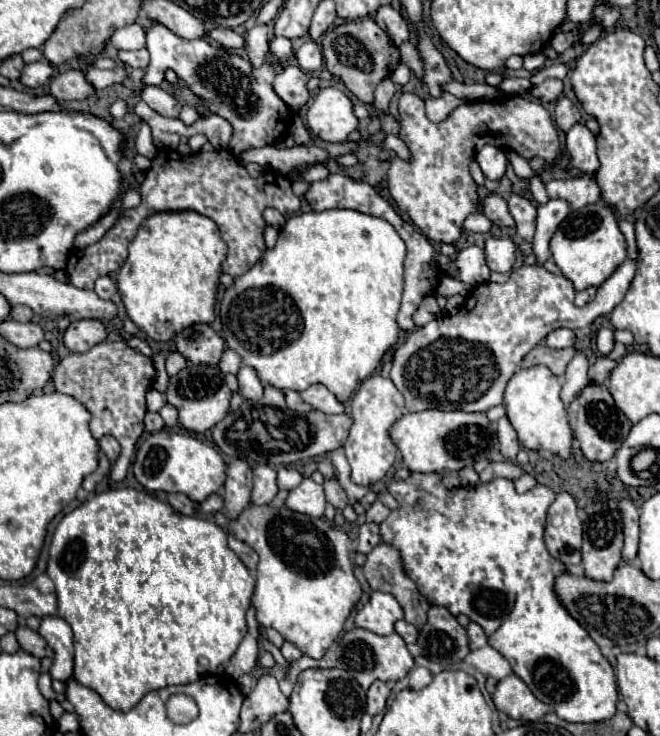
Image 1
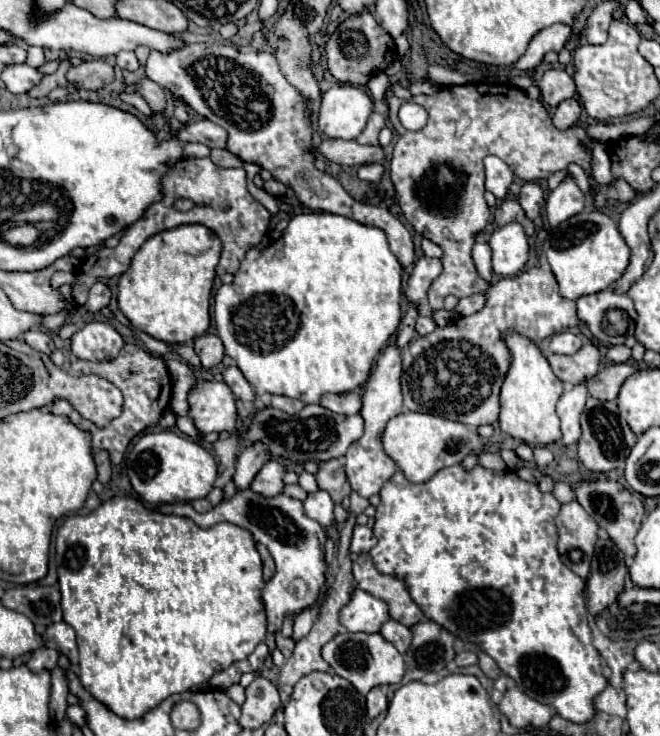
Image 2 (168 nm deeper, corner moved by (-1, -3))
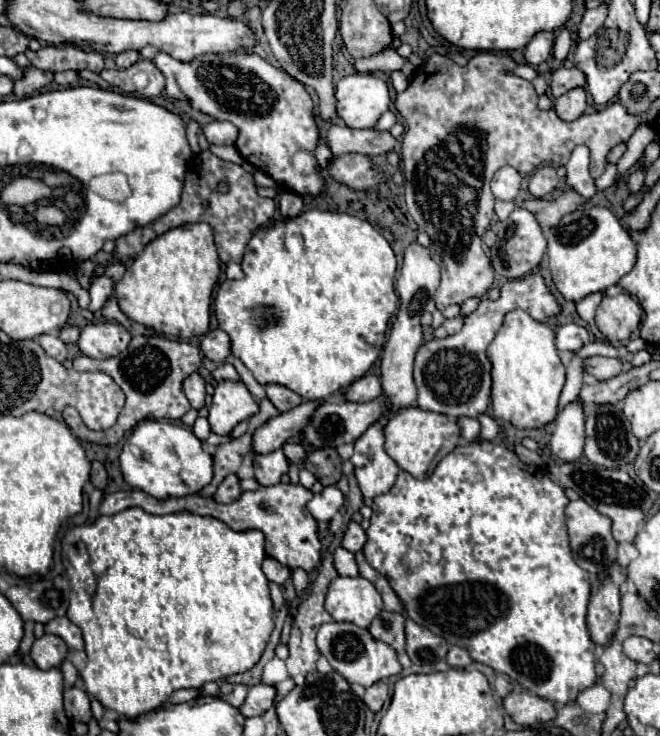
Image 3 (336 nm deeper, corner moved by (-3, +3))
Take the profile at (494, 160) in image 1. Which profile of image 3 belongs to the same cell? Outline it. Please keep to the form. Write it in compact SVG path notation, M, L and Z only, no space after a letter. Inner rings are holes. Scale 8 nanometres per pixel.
M504 166L496 172L496 176L492 180L492 192L494 192L496 200L512 202L520 192L520 184L522 184L522 176L514 168Z

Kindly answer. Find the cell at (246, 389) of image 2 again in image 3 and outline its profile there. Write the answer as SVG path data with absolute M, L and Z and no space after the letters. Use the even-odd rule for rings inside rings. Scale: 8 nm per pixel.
M226 362L226 364L220 364L220 366L212 372L212 378L214 378L216 382L224 382L224 380L238 380L240 376L238 376L236 368Z

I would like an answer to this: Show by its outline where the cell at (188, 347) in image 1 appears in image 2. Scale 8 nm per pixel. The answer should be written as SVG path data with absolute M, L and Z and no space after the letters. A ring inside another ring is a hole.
M202 334L194 338L194 352L198 354L204 368L214 368L224 358L224 344L214 334Z

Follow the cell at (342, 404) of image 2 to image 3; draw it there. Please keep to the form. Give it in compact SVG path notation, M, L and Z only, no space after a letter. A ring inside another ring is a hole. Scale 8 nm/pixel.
M366 374L362 378L358 378L350 388L348 392L344 394L346 400L350 402L370 402L374 398L378 398L382 394L382 386L380 386L380 378L378 376L372 376L372 374Z

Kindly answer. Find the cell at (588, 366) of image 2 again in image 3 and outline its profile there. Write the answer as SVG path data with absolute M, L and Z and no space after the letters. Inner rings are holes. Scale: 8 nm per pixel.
M592 356L584 362L584 370L592 374L596 380L608 380L614 378L624 370L624 362L620 358L604 358L604 356Z

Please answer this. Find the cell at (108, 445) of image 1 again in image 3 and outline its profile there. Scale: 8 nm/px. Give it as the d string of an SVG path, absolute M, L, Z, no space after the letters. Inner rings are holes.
M96 460L92 462L90 482L92 482L96 488L104 490L104 486L106 486L106 470L104 470L104 464L102 464L102 462L96 462Z

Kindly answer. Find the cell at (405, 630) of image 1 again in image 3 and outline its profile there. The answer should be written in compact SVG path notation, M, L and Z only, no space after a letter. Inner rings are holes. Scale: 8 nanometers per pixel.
M382 610L382 612L374 618L374 622L370 624L368 630L370 630L370 634L372 634L376 640L386 642L386 644L392 646L398 654L402 654L402 652L404 652L404 646L406 646L406 642L404 642L404 622L406 622L406 618L404 618L402 614Z

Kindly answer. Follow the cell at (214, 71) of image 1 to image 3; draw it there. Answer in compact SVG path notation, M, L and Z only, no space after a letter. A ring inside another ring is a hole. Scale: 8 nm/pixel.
M160 52L154 58L154 64L160 68L160 72L166 78L166 94L170 98L180 100L180 96L186 96L190 100L192 108L212 116L214 120L232 122L240 132L236 148L242 154L242 158L246 158L252 166L256 166L270 178L274 178L274 182L278 186L282 186L284 190L292 190L300 196L306 196L306 194L316 196L322 190L322 178L318 172L316 158L314 158L314 150L316 150L320 136L318 136L316 122L312 118L312 100L310 100L308 92L304 90L304 86L300 82L296 82L296 78L280 72L270 62L260 58L256 52L222 54L222 56L206 54L200 58L194 58L192 62L186 62L186 64Z

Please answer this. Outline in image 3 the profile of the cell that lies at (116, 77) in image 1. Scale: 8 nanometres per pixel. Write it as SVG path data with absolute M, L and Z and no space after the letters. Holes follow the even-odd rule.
M66 44L66 46L44 46L38 52L26 50L24 52L34 68L48 70L48 72L64 72L64 70L104 70L102 54L94 50L82 50L78 46Z

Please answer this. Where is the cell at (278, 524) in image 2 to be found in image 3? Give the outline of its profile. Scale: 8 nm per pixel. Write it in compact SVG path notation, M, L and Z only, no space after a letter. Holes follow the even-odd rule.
M276 484L276 486L260 488L256 492L244 492L240 496L240 500L236 500L232 504L218 504L212 498L202 498L196 494L184 496L184 498L168 498L168 500L160 502L158 498L152 498L150 494L146 494L142 490L130 490L130 492L112 492L112 494L104 496L104 500L98 508L98 516L116 514L116 512L122 512L132 506L138 506L138 508L146 510L148 514L172 514L172 512L188 510L188 512L196 512L202 516L214 516L238 532L260 530L266 536L266 554L270 558L276 558L282 566L288 566L292 570L304 568L306 572L310 572L318 566L320 550L322 550L318 532L316 532L318 530L316 520L306 510L306 502L312 496L314 496L312 490L304 488L302 484Z

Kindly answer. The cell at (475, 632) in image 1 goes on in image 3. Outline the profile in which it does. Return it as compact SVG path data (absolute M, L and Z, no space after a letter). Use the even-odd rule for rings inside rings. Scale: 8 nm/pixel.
M452 646L452 648L448 650L446 662L448 662L452 668L466 668L468 664L472 664L468 652L466 652L464 648L460 648L460 646Z

